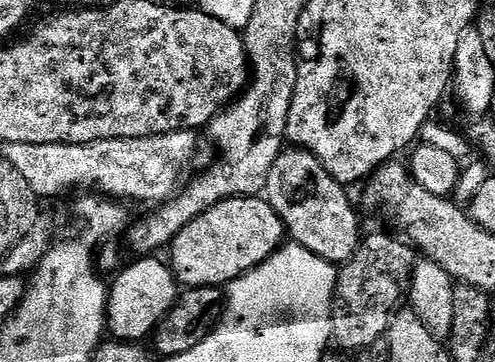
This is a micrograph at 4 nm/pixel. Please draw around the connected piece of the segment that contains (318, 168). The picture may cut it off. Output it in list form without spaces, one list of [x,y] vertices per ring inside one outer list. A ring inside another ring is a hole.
[[[289,145],[275,157],[275,165],[271,165],[271,173],[267,173],[263,197],[271,209],[279,213],[292,242],[315,253],[315,257],[323,261],[342,265],[352,257],[363,238],[357,211],[345,191],[348,190],[334,181],[314,155]]]

